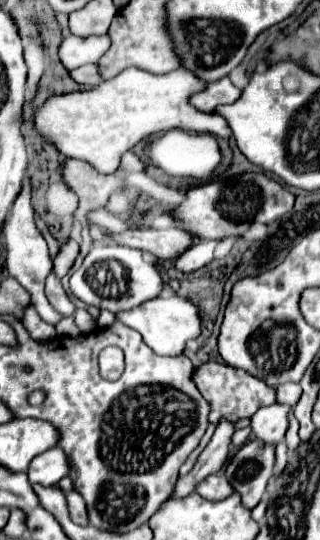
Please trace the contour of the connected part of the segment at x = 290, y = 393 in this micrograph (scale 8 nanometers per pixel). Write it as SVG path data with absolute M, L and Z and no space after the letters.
M290 382L290 384L282 384L282 386L278 386L278 398L276 398L276 402L278 402L278 404L294 406L294 404L298 402L300 394L302 394L300 384L294 384L294 382Z

